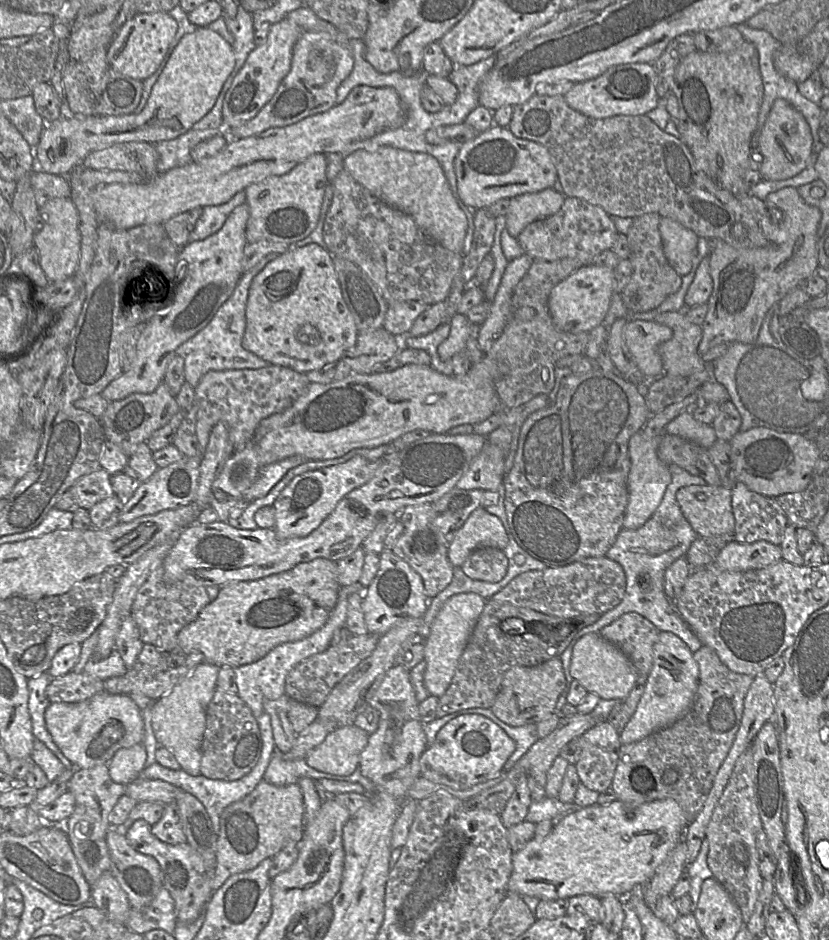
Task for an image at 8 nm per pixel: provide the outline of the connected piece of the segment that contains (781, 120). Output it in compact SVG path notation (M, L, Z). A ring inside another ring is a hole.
M787 100L774 101L758 141L760 174L763 180L786 180L802 172L812 154L813 137L809 124L801 112Z

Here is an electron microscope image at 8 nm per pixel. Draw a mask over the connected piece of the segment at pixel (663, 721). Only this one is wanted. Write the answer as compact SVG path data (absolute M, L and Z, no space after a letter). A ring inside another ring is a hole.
M660 632L653 647L653 666L637 709L620 733L622 745L638 742L682 719L691 710L699 685L699 667L694 655L678 636Z

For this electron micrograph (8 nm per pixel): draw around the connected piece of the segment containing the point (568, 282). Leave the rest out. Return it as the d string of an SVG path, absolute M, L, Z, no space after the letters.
M586 264L559 282L549 295L548 305L554 325L563 332L590 332L602 324L615 293L615 270Z

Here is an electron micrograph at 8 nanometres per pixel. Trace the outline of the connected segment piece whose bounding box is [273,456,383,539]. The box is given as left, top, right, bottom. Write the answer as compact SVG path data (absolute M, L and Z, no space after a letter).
M354 456L344 463L308 471L292 479L273 504L278 537L298 538L312 533L332 513L343 497L373 478L382 461L370 461L362 456Z

